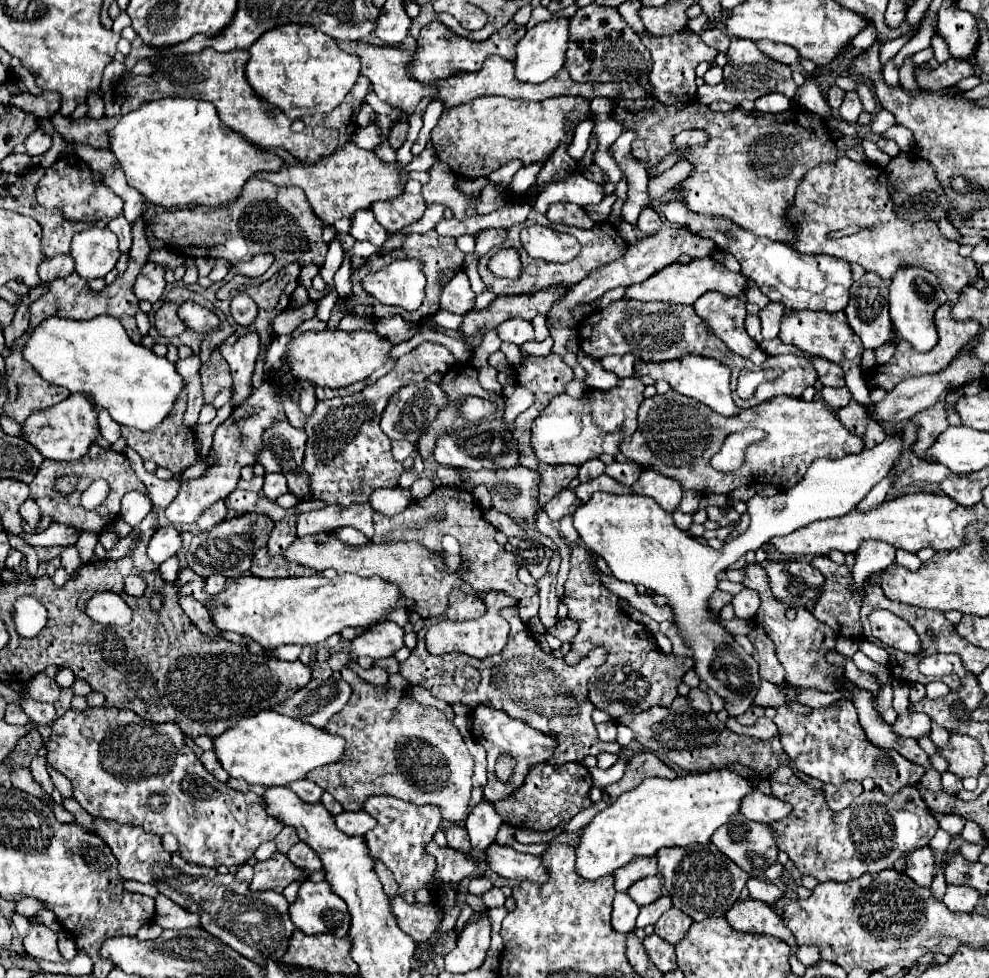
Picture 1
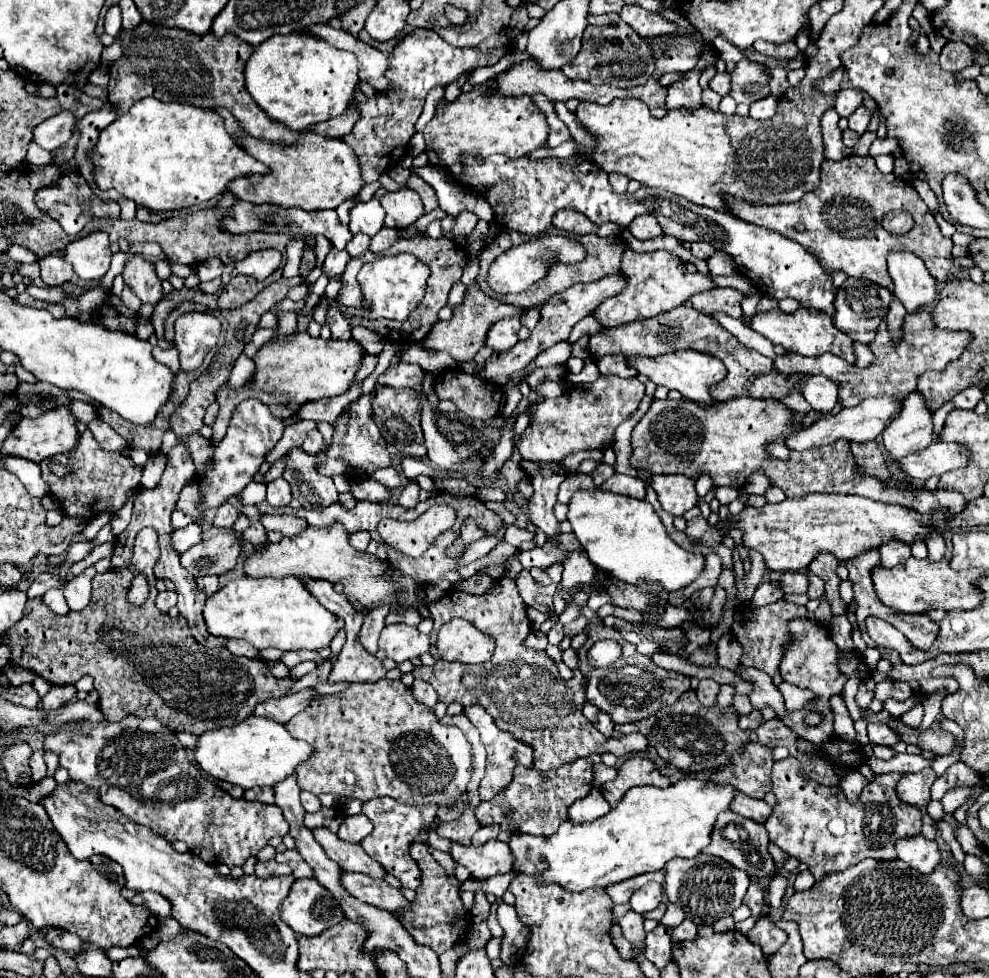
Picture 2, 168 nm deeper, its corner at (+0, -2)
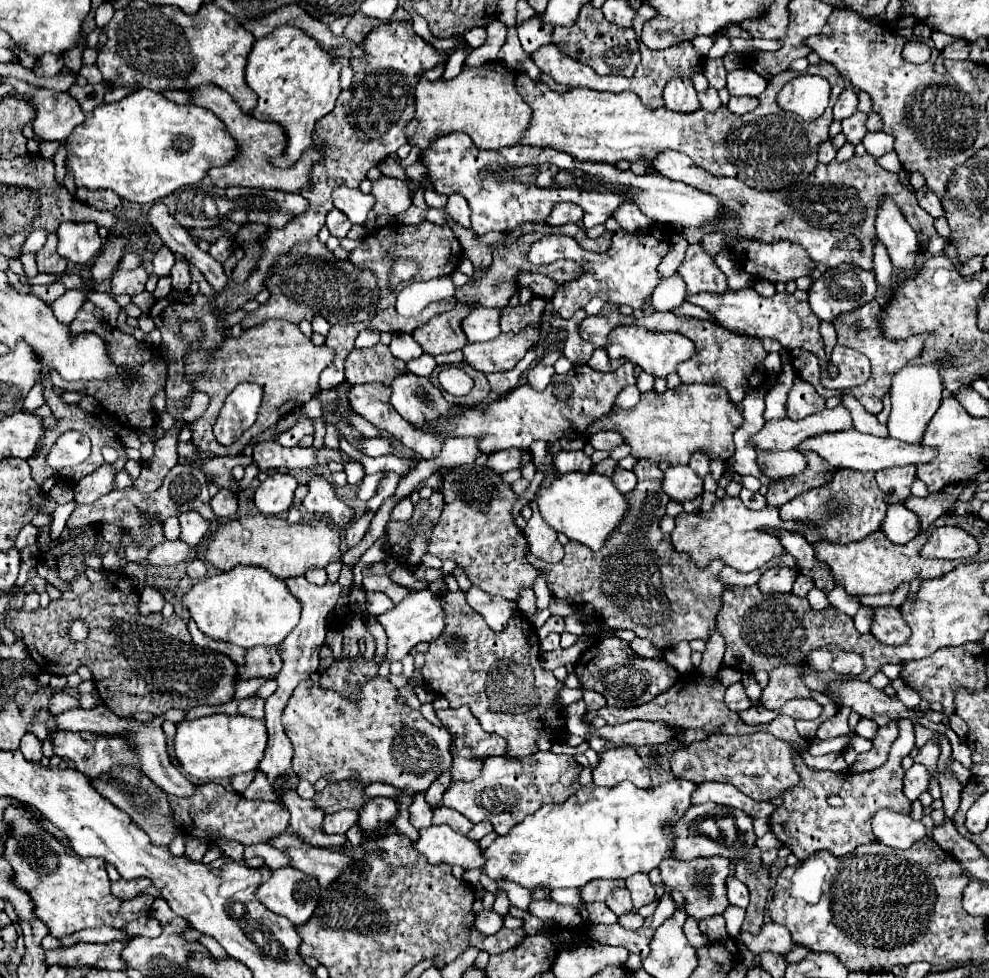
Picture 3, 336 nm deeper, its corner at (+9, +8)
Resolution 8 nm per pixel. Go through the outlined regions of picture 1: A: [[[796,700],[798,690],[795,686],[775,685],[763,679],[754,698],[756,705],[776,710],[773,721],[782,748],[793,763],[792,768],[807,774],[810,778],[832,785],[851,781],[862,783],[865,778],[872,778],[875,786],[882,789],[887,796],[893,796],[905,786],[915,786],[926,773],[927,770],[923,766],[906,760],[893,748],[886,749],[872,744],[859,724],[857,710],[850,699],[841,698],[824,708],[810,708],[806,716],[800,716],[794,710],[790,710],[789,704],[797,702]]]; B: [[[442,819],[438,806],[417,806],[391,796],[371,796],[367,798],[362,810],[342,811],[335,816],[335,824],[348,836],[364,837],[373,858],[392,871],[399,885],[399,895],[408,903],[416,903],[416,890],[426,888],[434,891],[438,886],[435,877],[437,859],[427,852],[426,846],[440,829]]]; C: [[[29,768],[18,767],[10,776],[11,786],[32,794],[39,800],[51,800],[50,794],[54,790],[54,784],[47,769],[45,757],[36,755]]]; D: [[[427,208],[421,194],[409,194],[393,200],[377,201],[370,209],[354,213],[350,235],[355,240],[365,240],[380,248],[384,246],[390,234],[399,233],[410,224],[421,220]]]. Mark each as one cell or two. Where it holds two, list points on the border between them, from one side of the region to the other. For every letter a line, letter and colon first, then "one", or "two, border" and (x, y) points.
A: one
B: two, border (363, 808), (375, 819), (376, 823), (363, 836)
C: two, border (29, 768), (34, 781), (49, 796)
D: two, border (369, 209), (373, 216), (390, 233)

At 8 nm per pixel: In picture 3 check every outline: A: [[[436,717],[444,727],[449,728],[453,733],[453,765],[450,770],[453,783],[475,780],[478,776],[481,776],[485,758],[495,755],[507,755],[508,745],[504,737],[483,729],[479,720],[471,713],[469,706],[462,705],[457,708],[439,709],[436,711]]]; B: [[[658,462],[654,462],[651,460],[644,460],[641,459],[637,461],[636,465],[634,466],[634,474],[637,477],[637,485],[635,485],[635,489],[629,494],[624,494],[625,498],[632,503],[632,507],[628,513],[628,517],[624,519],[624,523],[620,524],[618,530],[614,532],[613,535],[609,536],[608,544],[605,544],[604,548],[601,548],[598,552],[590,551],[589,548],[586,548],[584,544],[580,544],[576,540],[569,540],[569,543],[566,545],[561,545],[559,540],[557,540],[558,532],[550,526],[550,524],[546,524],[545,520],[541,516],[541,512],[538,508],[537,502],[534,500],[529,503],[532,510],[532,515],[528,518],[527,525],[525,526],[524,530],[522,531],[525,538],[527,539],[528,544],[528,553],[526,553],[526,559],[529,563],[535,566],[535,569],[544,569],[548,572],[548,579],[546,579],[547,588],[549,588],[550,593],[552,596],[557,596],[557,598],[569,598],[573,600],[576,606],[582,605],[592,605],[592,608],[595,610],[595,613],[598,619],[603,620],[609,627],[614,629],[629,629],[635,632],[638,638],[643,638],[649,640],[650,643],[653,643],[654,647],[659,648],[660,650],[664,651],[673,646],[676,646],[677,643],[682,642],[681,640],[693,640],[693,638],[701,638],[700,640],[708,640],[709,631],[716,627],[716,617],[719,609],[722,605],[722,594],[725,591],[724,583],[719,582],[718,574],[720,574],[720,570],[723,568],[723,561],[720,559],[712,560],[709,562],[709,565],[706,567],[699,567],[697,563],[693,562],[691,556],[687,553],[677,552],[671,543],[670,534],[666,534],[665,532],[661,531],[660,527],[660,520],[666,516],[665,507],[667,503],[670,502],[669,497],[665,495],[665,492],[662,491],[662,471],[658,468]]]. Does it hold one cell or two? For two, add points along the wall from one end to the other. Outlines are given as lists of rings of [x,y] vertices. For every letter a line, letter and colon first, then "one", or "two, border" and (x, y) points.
A: one
B: two, border (563, 546), (563, 556), (555, 562), (539, 560), (528, 551)

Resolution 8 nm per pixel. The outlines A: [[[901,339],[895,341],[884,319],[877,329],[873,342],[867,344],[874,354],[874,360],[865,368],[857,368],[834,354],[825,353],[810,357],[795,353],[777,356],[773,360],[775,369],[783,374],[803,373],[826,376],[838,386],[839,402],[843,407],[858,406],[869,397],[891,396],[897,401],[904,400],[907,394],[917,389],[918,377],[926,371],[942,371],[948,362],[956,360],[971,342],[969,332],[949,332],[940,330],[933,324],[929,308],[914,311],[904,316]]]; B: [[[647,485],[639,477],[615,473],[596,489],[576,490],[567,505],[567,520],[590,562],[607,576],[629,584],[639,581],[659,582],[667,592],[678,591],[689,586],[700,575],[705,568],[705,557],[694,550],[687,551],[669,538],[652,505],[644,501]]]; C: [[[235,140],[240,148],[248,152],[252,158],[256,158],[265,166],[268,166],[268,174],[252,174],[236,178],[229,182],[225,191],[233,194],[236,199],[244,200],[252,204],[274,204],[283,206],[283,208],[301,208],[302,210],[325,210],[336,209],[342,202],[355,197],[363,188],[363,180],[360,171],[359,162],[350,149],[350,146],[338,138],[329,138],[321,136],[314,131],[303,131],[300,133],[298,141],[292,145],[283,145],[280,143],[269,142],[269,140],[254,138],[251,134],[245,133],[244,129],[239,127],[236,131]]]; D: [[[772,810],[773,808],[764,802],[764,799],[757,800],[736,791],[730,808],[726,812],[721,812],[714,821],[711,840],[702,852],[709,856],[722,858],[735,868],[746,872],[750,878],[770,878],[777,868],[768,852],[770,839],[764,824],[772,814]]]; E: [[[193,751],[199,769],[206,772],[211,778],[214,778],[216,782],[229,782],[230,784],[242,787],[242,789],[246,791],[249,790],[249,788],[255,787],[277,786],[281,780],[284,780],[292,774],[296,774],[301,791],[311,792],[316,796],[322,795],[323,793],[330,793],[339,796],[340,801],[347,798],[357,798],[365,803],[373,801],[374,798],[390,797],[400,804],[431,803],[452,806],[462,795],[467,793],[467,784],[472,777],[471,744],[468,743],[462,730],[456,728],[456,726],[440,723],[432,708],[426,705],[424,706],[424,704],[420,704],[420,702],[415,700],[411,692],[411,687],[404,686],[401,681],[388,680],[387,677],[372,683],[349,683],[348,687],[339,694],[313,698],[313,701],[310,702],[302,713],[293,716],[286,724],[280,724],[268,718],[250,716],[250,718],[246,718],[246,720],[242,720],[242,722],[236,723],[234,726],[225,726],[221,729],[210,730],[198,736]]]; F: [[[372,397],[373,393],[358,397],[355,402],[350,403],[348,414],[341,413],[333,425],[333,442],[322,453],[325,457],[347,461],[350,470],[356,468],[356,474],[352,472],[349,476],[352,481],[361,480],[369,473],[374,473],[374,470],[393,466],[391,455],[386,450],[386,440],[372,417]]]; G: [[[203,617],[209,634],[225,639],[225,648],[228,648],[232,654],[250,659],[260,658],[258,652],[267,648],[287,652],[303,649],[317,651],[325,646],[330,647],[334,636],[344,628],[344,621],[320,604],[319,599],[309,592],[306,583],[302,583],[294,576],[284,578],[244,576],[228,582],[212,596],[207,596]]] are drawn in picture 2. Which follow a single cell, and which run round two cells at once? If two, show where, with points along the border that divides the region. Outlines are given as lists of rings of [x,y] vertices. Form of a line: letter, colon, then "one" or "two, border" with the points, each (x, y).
A: one
B: two, border (598, 488), (621, 494), (643, 500)
C: one
D: two, border (729, 809), (746, 817), (763, 824)
E: two, border (285, 724), (285, 727), (293, 737), (305, 741), (312, 750), (296, 768), (295, 773)
F: one
G: two, border (225, 639), (245, 639), (259, 650)

